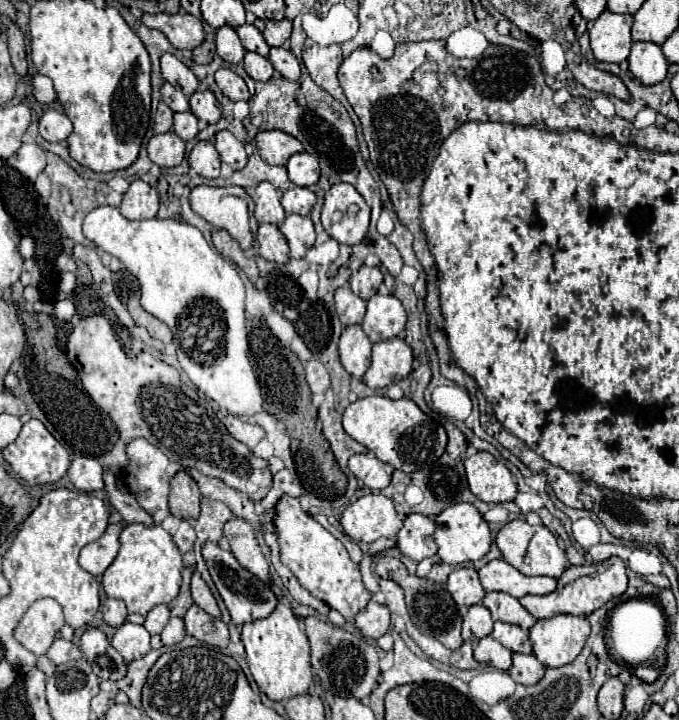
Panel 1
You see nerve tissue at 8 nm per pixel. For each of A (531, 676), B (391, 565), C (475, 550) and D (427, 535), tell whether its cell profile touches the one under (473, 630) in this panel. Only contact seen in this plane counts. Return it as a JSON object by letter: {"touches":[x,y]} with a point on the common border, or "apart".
{"A":"apart","B":{"touches":[461,627]},"C":"apart","D":"apart"}

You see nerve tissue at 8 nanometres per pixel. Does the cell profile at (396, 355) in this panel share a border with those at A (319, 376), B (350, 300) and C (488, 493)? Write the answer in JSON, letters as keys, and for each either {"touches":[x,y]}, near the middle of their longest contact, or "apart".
{"A":"apart","B":"apart","C":"apart"}

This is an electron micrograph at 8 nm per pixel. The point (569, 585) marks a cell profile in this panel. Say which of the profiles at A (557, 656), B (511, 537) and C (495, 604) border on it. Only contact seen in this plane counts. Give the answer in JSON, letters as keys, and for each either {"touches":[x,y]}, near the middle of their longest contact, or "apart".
{"A":{"touches":[562,613]},"B":{"touches":[563,571]},"C":{"touches":[526,609]}}

